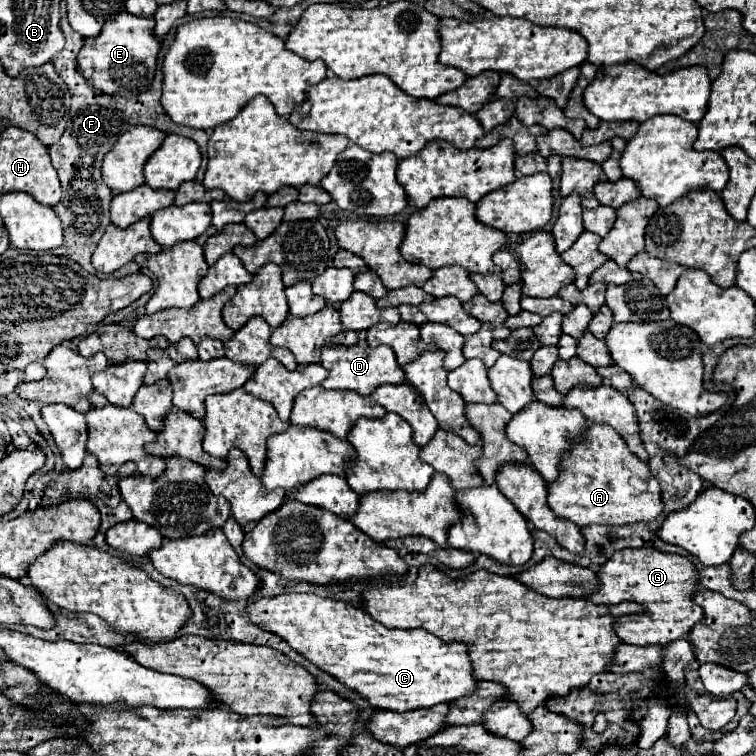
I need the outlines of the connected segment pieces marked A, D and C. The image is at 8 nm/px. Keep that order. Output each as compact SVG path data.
M585 422L585 432L577 444L567 450L559 466L559 478L547 484L549 508L579 528L587 524L631 524L651 522L663 512L659 482L651 476L649 466L627 452L625 440L607 424Z
M325 346L321 350L321 364L329 370L327 380L321 384L327 390L353 390L361 396L369 396L383 382L405 382L405 374L395 360L395 352L387 346Z
M281 594L247 606L249 620L283 638L295 652L357 692L373 708L407 712L451 702L475 690L467 646L445 644L427 630L395 630L373 620L363 608L317 594Z

